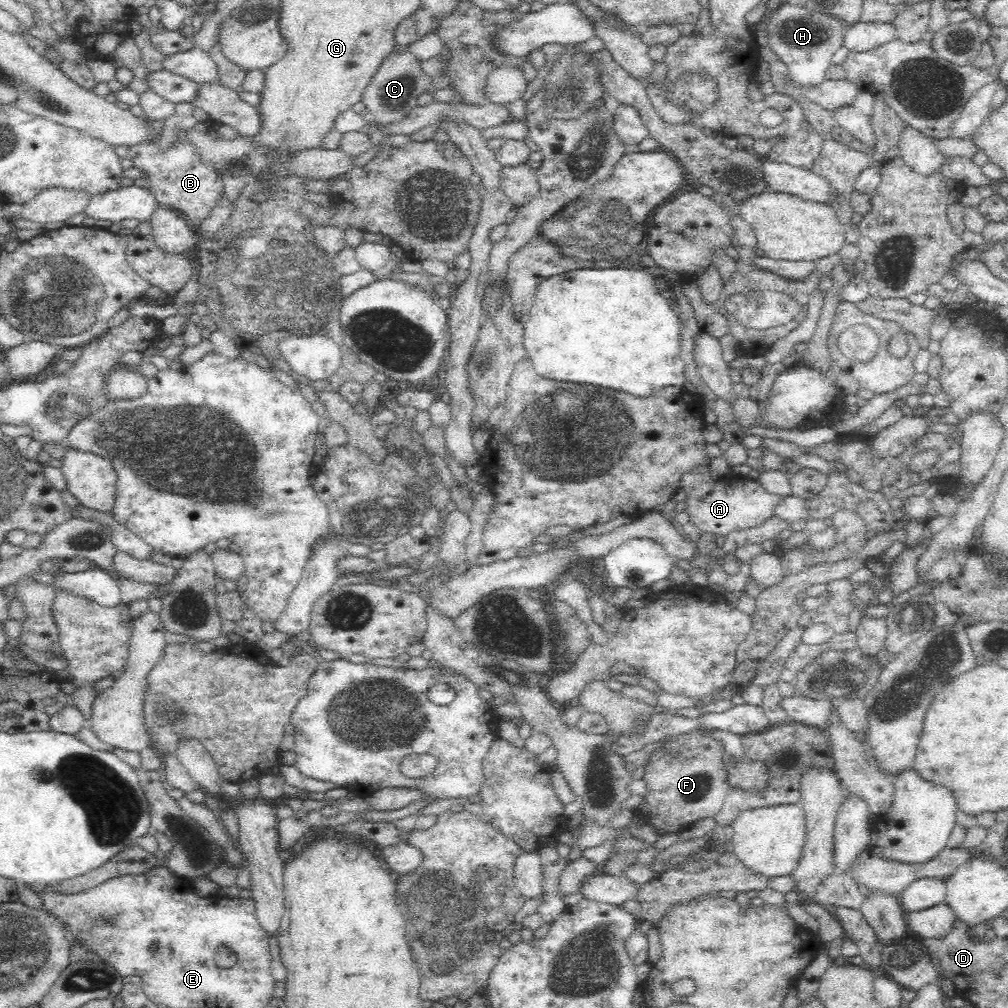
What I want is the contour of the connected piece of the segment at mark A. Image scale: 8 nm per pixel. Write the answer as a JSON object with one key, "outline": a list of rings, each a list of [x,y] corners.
{"outline":[[[688,471],[681,476],[680,488],[688,492],[688,505],[685,508],[690,521],[702,532],[720,535],[764,522],[773,516],[774,505],[781,499],[780,495],[764,489],[758,481],[732,472],[714,482],[700,482],[692,480],[692,474]]]}

